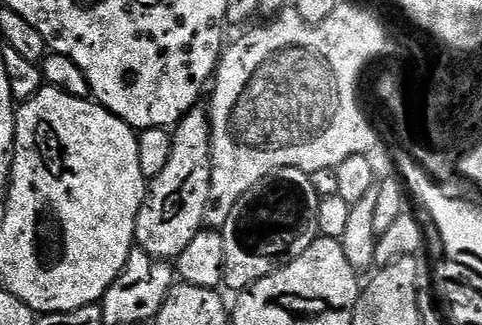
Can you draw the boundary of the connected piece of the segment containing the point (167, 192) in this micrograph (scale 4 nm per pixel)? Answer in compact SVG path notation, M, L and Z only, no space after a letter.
M199 106L190 111L183 120L178 121L172 132L172 154L168 163L156 179L149 181L146 200L136 218L134 238L137 247L150 256L167 262L177 261L179 254L188 247L188 242L203 231L206 224L206 210L210 207L210 183L212 182L213 160L210 145L210 114L205 107Z

